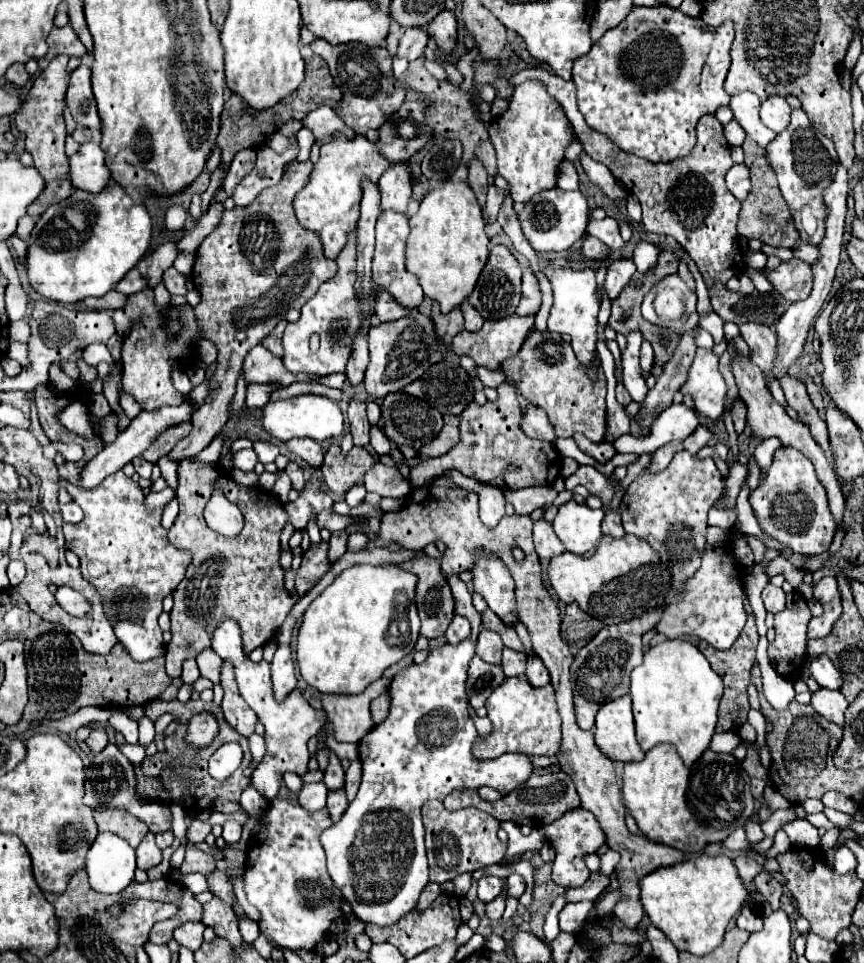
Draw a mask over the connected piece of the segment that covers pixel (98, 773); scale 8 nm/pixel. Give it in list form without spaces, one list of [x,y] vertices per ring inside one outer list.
[[[109,743],[101,753],[97,753],[93,757],[93,763],[85,769],[85,797],[83,803],[89,805],[91,809],[101,809],[101,811],[129,811],[133,817],[141,819],[143,823],[147,823],[151,833],[163,833],[167,829],[171,829],[171,811],[167,805],[163,803],[145,803],[137,791],[137,779],[135,779],[135,769],[133,763],[121,755],[121,751],[117,749],[115,743]]]

